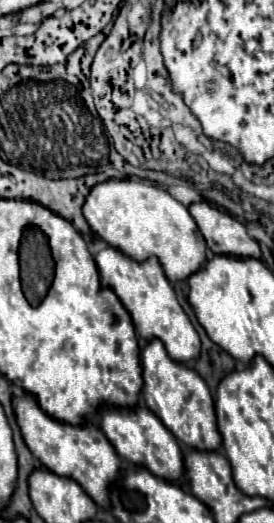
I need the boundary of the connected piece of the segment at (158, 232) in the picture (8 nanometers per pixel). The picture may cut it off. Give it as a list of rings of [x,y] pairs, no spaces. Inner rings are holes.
[[[110,180],[92,188],[84,204],[84,218],[90,228],[112,248],[144,262],[156,256],[170,282],[186,280],[206,264],[206,240],[200,234],[188,208],[160,186],[146,186],[134,180]]]

